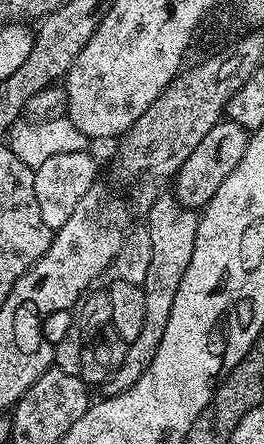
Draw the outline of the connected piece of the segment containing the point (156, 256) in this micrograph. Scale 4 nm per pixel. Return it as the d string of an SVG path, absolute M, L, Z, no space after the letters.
M162 193L147 208L149 224L147 230L151 237L151 265L147 268L147 277L143 281L145 288L145 312L143 313L143 329L139 329L139 337L128 340L125 356L119 369L111 373L111 377L103 384L106 396L118 395L143 373L147 373L147 365L151 365L151 357L155 357L155 349L159 349L159 341L163 341L163 333L167 330L167 319L171 317L171 307L175 305L175 295L179 293L179 281L183 281L183 273L191 265L191 255L195 249L195 233L197 232L196 210L181 206L172 194Z

